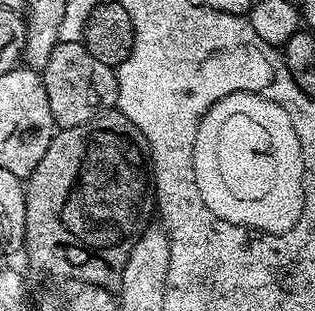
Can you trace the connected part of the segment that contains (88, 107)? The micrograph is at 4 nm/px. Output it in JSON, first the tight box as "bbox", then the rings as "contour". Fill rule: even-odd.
{"bbox":[40,42,118,129],"contour":[[[59,42],[52,50],[52,58],[48,58],[48,66],[41,69],[40,75],[48,94],[48,106],[52,106],[52,118],[59,129],[80,126],[101,112],[113,109],[118,103],[117,71],[92,58],[92,54],[88,54],[85,44],[81,42]]]}

